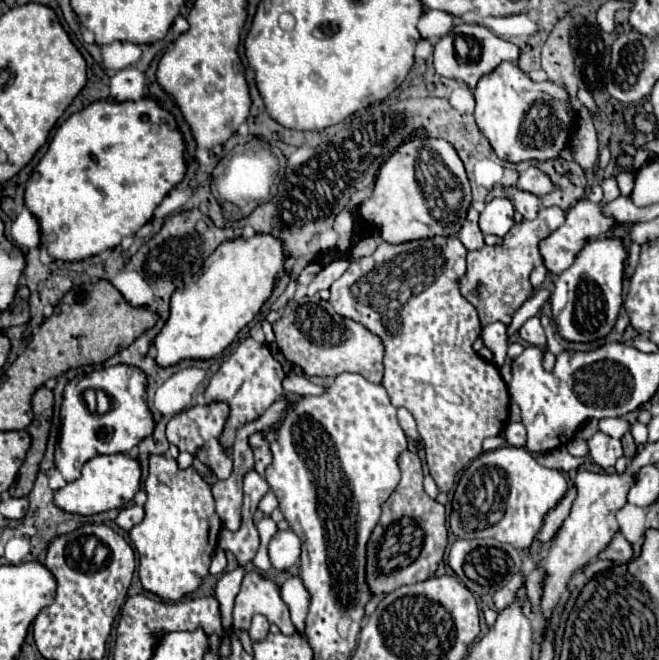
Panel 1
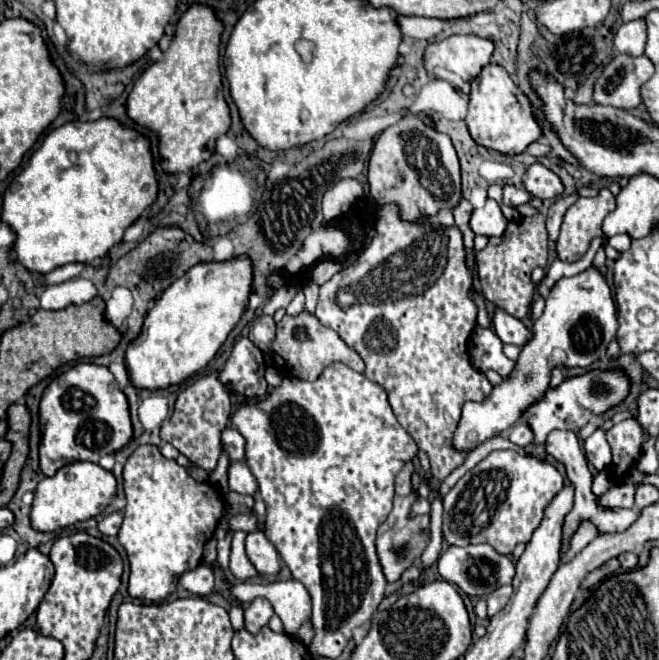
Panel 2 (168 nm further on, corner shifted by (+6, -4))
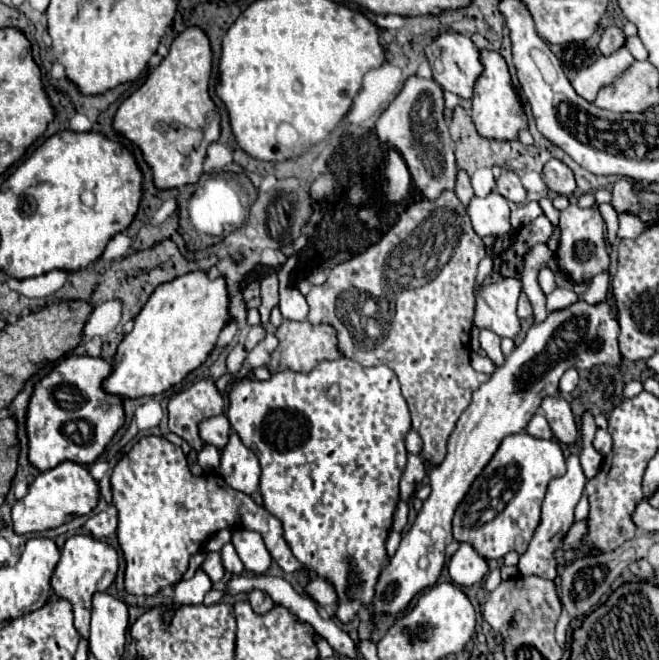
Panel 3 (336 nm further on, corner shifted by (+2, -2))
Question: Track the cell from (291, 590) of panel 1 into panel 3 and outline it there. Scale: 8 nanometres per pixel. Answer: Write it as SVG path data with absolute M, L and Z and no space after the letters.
M325 577L313 579L307 585L307 593L321 607L331 607L337 603L337 593L333 593L333 585L329 585L329 581L325 581Z

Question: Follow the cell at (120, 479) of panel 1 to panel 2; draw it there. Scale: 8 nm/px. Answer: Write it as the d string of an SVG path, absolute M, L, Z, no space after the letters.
M77 461L61 467L53 477L45 477L35 489L35 501L31 507L31 523L37 531L55 531L77 521L101 515L117 497L117 479L111 471L97 463Z

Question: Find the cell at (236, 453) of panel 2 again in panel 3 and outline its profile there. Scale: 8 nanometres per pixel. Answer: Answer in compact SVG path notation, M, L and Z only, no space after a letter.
M217 415L217 417L209 417L205 421L201 421L199 425L199 437L215 447L225 447L227 439L229 439L229 419L225 415Z

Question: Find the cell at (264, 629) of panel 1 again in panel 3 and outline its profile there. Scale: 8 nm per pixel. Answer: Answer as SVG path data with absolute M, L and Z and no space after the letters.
M253 589L249 593L249 603L251 603L255 613L267 613L269 609L273 609L273 599L267 593L259 591L259 589Z

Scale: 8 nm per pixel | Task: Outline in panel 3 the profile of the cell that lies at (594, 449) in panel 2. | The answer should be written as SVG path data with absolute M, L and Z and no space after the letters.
M597 429L597 435L595 435L595 439L593 439L593 445L595 445L595 449L597 449L601 455L607 455L607 453L611 451L611 447L613 447L613 439L611 439L609 431Z

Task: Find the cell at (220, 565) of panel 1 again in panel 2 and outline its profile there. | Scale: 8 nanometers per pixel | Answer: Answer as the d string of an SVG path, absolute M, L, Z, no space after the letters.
M199 565L181 577L181 585L195 595L209 595L215 585L215 569L211 565Z

